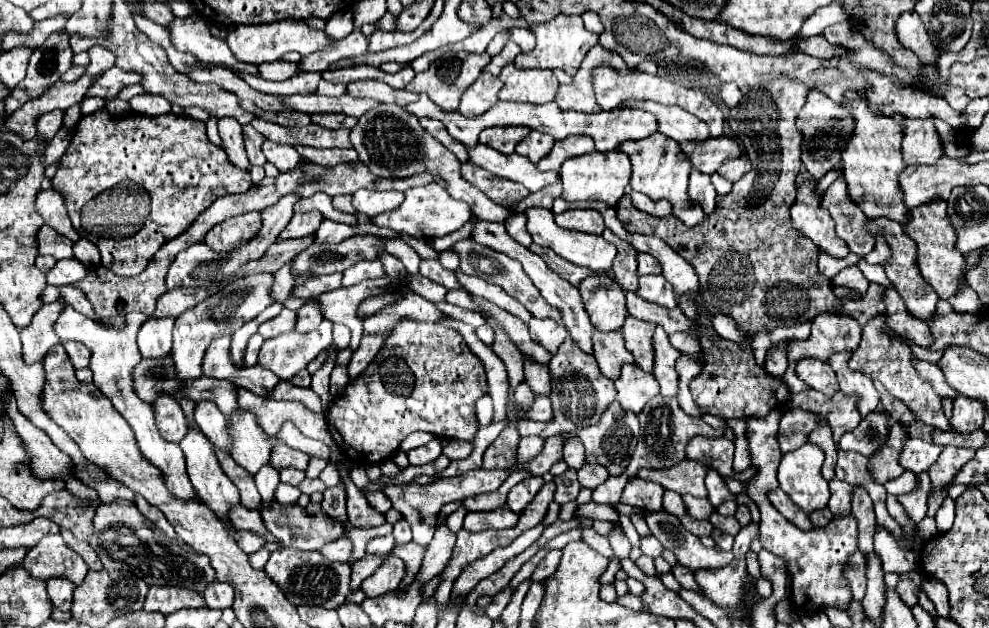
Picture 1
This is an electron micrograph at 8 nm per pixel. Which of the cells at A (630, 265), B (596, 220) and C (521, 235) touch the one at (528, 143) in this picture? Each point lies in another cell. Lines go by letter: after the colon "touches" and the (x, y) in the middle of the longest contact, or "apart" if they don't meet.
A: apart
B: apart
C: apart

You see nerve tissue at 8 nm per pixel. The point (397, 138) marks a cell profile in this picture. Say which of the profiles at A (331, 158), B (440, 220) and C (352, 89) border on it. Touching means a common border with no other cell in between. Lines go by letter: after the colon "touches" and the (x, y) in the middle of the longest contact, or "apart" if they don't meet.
A: touches (356, 152)
B: touches (463, 201)
C: touches (393, 103)

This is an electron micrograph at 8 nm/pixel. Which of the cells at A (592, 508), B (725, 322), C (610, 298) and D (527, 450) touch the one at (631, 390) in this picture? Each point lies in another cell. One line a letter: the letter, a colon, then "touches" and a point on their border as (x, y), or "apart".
A: apart
B: apart
C: apart
D: apart

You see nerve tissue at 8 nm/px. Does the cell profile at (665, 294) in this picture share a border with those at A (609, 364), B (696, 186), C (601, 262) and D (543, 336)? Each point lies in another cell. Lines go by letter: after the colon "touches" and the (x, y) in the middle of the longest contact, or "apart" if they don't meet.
A: apart
B: apart
C: apart
D: apart

